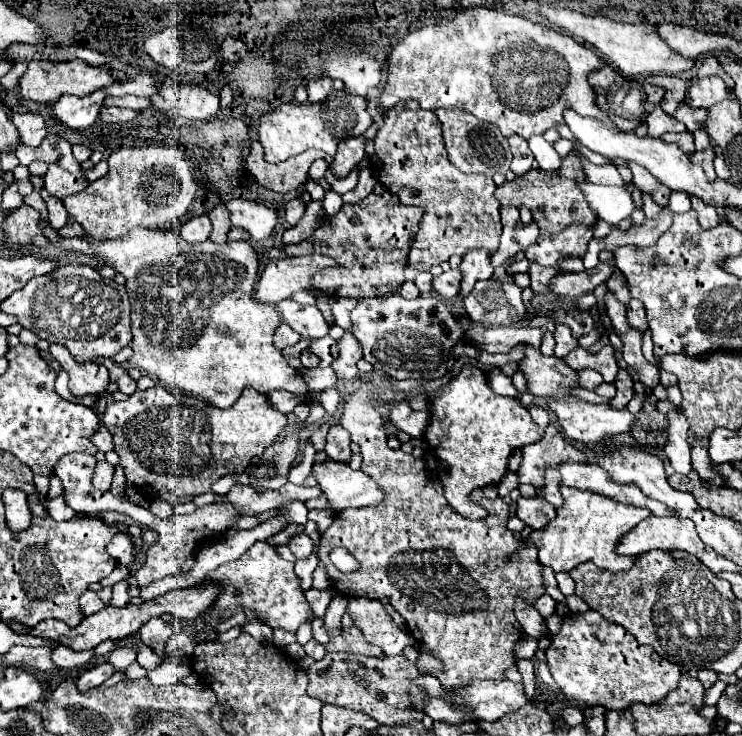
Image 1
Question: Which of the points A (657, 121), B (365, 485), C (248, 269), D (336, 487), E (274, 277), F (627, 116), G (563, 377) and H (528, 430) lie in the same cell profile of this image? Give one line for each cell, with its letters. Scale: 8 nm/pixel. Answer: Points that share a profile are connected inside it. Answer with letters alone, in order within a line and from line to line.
A
B D
C
E
F
G
H

